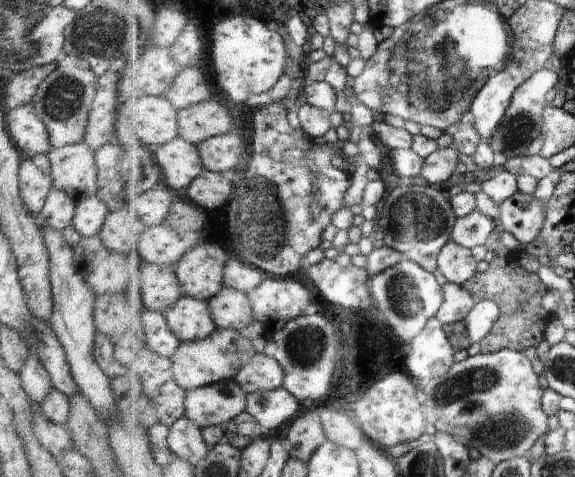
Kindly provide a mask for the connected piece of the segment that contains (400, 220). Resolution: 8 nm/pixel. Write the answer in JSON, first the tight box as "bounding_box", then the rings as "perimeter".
{"bounding_box":[375,186,458,272],"perimeter":[[[402,186],[396,188],[388,198],[382,218],[375,223],[382,230],[386,230],[386,244],[402,250],[406,256],[410,256],[414,262],[422,264],[424,268],[430,268],[430,272],[438,270],[438,256],[452,240],[454,224],[458,220],[454,206],[450,204],[450,199],[444,196],[442,190],[434,186]]]}

